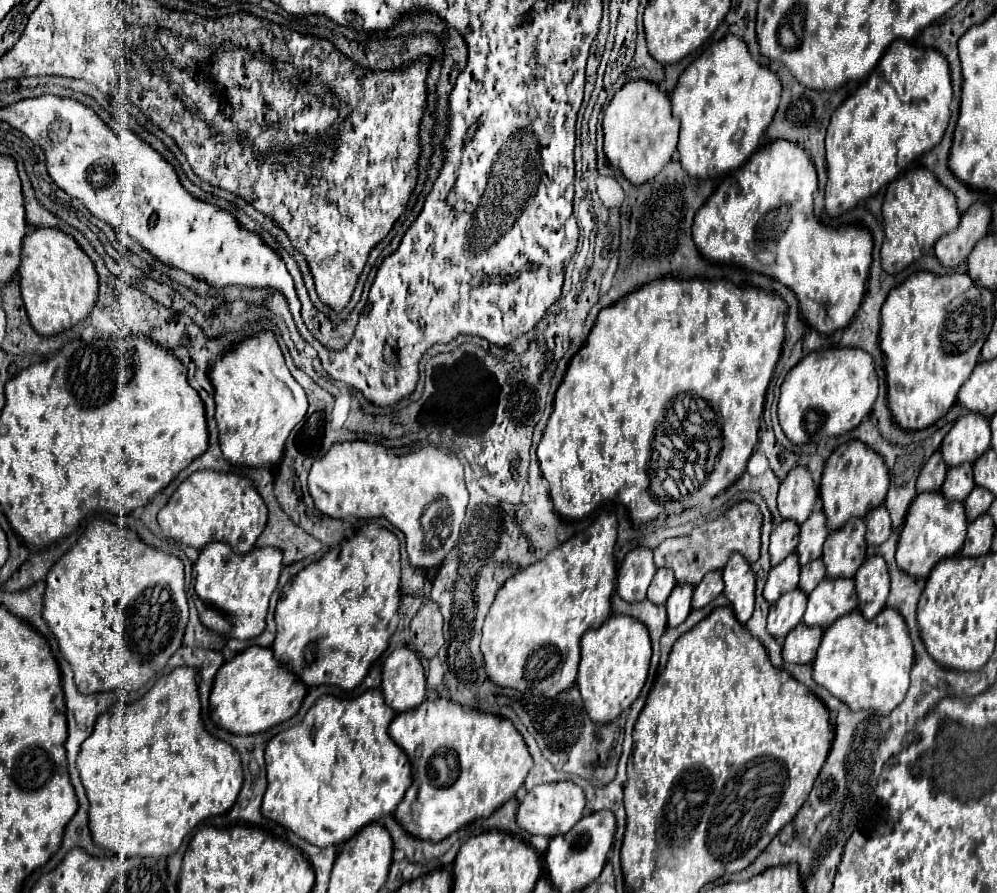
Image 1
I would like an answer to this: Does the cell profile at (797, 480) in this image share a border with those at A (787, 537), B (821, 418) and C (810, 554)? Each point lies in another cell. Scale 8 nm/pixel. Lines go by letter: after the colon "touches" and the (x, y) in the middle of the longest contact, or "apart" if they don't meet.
A: touches (791, 520)
B: apart
C: touches (808, 516)

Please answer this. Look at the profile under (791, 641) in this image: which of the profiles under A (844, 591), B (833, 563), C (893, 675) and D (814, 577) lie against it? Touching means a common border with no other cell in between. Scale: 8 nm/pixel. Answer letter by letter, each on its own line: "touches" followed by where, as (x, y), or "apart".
A: touches (813, 626)
B: apart
C: touches (818, 646)
D: apart

